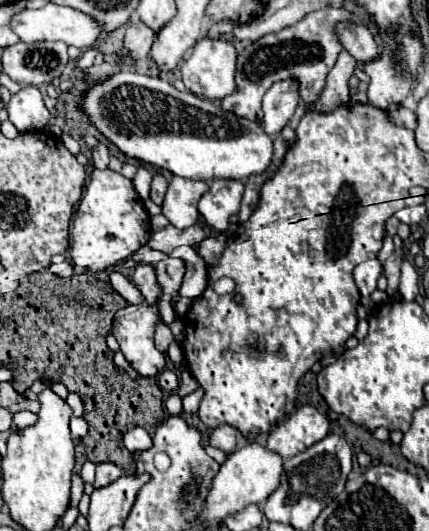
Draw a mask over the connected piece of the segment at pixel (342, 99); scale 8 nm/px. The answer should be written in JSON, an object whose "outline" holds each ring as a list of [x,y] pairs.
{"outline":[[[341,51],[335,67],[329,71],[327,85],[321,97],[315,103],[311,103],[309,109],[329,113],[337,109],[339,105],[347,105],[349,103],[349,79],[353,77],[355,67],[357,67],[357,61],[347,51]]]}

